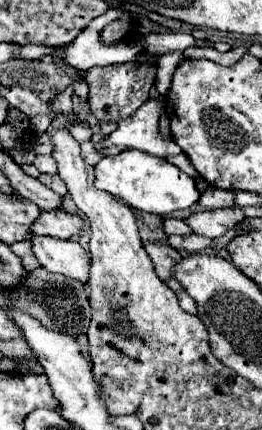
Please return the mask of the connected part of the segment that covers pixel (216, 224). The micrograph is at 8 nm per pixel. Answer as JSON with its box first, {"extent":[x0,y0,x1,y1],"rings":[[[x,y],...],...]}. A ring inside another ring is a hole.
{"extent":[185,208,245,238],"rings":[[[221,208],[221,210],[203,210],[195,212],[189,218],[185,218],[185,224],[191,228],[193,234],[207,236],[207,238],[217,238],[227,228],[235,228],[245,214],[239,208]]]}

